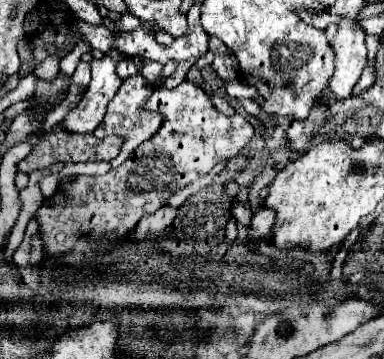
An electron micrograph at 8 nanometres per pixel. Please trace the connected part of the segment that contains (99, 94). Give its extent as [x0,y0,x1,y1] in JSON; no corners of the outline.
[64,49,128,133]

